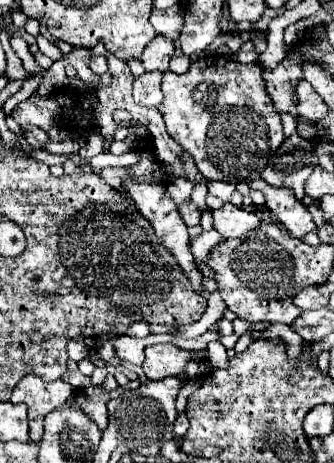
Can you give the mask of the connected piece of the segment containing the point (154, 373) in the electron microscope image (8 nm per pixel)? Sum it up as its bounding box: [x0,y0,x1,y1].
[145,343,207,379]

